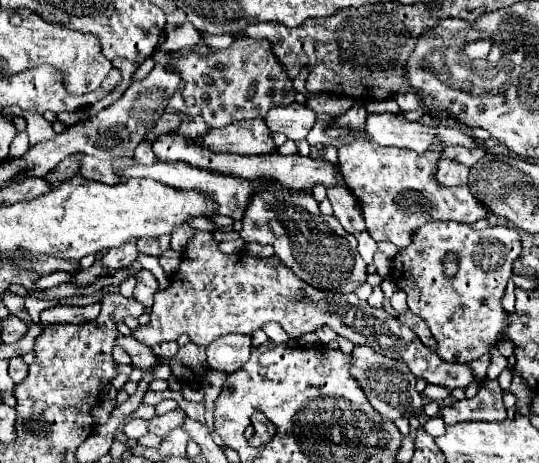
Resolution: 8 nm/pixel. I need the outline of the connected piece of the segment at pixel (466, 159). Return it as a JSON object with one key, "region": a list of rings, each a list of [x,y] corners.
{"region":[[[449,147],[449,149],[445,149],[443,153],[441,153],[441,159],[453,159],[453,161],[457,161],[457,163],[461,163],[461,165],[467,165],[467,167],[471,167],[471,165],[475,165],[481,157],[485,155],[485,151],[483,149],[465,149],[465,147]]]}

